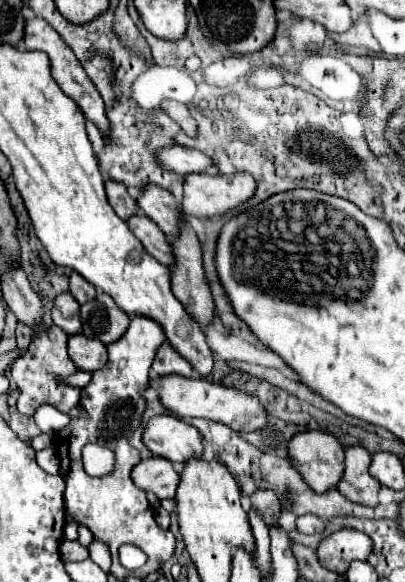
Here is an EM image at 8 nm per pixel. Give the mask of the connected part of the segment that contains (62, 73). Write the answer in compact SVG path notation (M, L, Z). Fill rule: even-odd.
M32 18L26 22L26 36L24 36L24 44L26 44L26 50L40 50L40 52L46 52L50 56L50 62L52 62L52 76L56 78L58 86L82 108L84 116L88 120L92 120L100 134L106 138L108 132L110 132L110 122L106 118L106 110L104 110L104 100L102 96L98 94L98 90L94 88L92 80L88 78L88 74L84 72L82 64L78 62L78 58L74 56L74 52L70 50L70 46L62 40L62 36L48 24L44 22L42 18Z

